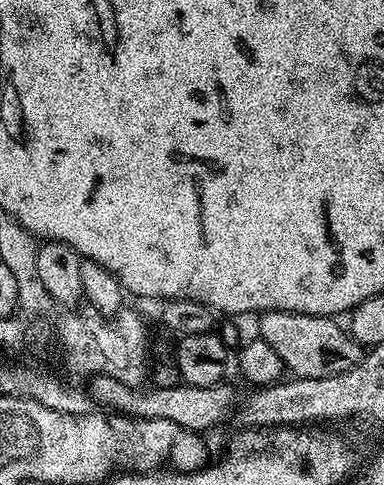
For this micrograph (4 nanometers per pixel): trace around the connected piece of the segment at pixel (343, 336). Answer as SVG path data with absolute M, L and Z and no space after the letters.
M266 312L259 317L259 339L269 344L282 358L285 369L293 377L330 378L342 374L359 362L362 355L361 344L343 327L336 325L335 319L327 316L307 316L297 312Z

